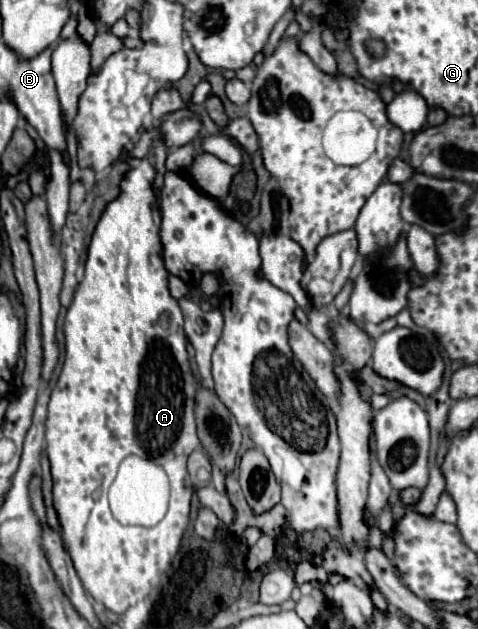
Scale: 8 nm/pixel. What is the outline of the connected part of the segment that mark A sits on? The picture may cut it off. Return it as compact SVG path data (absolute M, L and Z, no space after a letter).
M132 159L132 169L120 183L120 197L106 207L96 225L88 249L84 281L66 313L66 361L48 403L46 421L46 451L54 481L52 501L60 535L84 589L94 601L114 613L124 613L128 607L146 599L150 591L158 587L160 575L178 553L194 493L186 471L186 459L200 443L194 419L196 379L186 353L184 319L178 301L168 291L168 271L158 255L160 211L152 189L154 173L148 159Z

